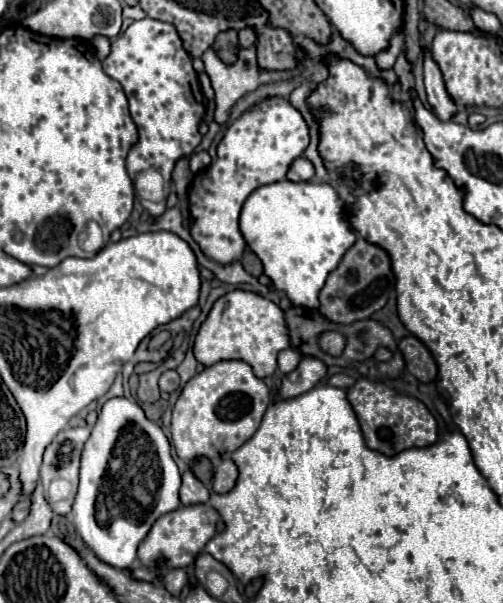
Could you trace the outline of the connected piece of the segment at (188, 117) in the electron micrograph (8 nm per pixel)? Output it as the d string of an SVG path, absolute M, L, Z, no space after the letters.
M152 18L132 22L126 32L112 42L104 66L104 72L122 84L130 102L132 120L138 128L138 142L130 148L126 158L130 178L136 180L140 172L156 170L164 180L170 180L176 160L192 154L200 144L198 124L206 110L198 74L192 68L192 58L182 48L176 28Z

